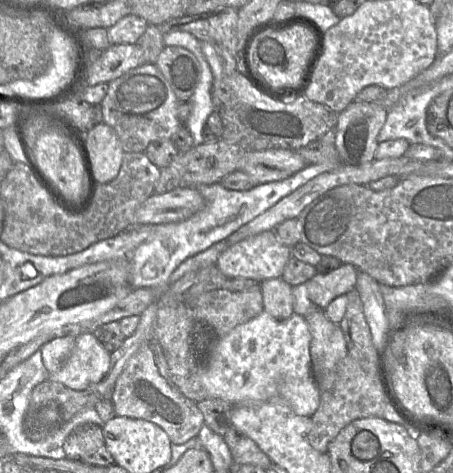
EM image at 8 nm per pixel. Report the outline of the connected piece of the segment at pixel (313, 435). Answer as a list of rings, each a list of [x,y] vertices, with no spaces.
[[[323,310],[304,316],[311,333],[310,356],[313,377],[320,391],[320,402],[308,433],[309,444],[318,452],[326,453],[328,444],[348,424],[368,417],[382,417],[388,401],[378,379],[370,376],[348,352],[347,343],[339,324],[332,323]]]

